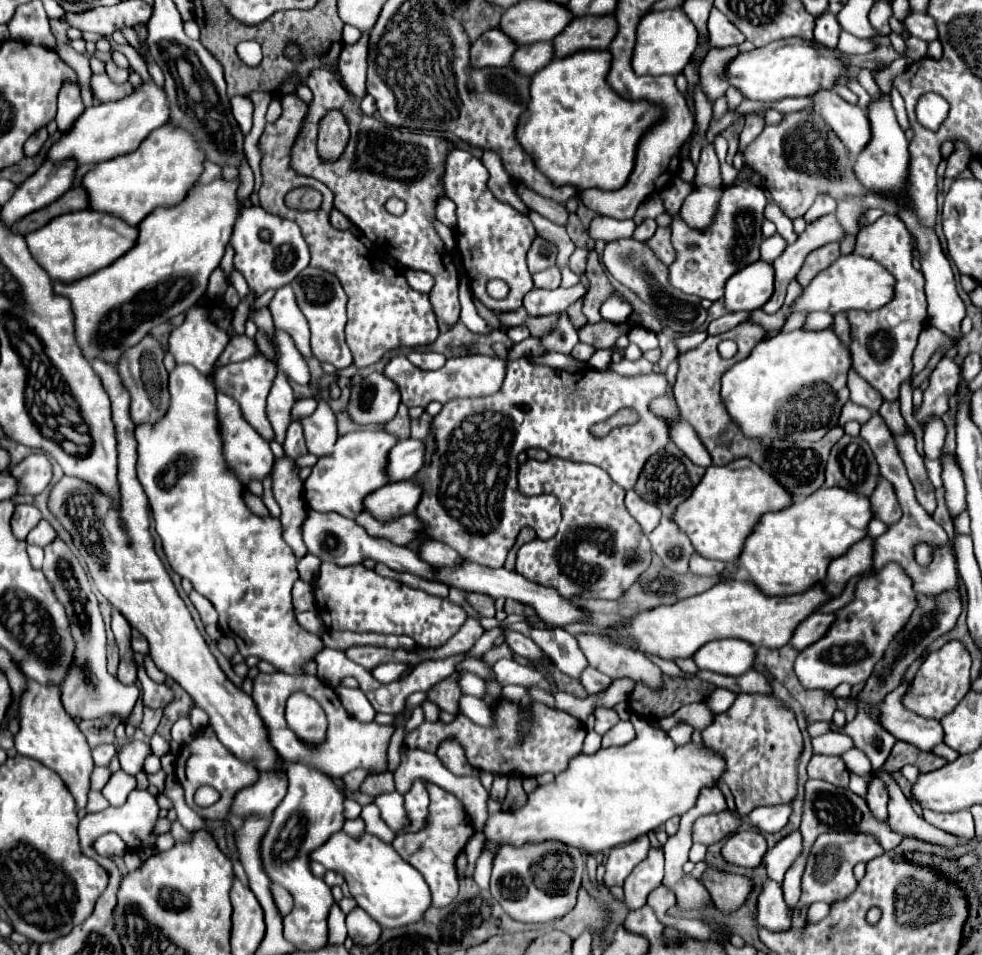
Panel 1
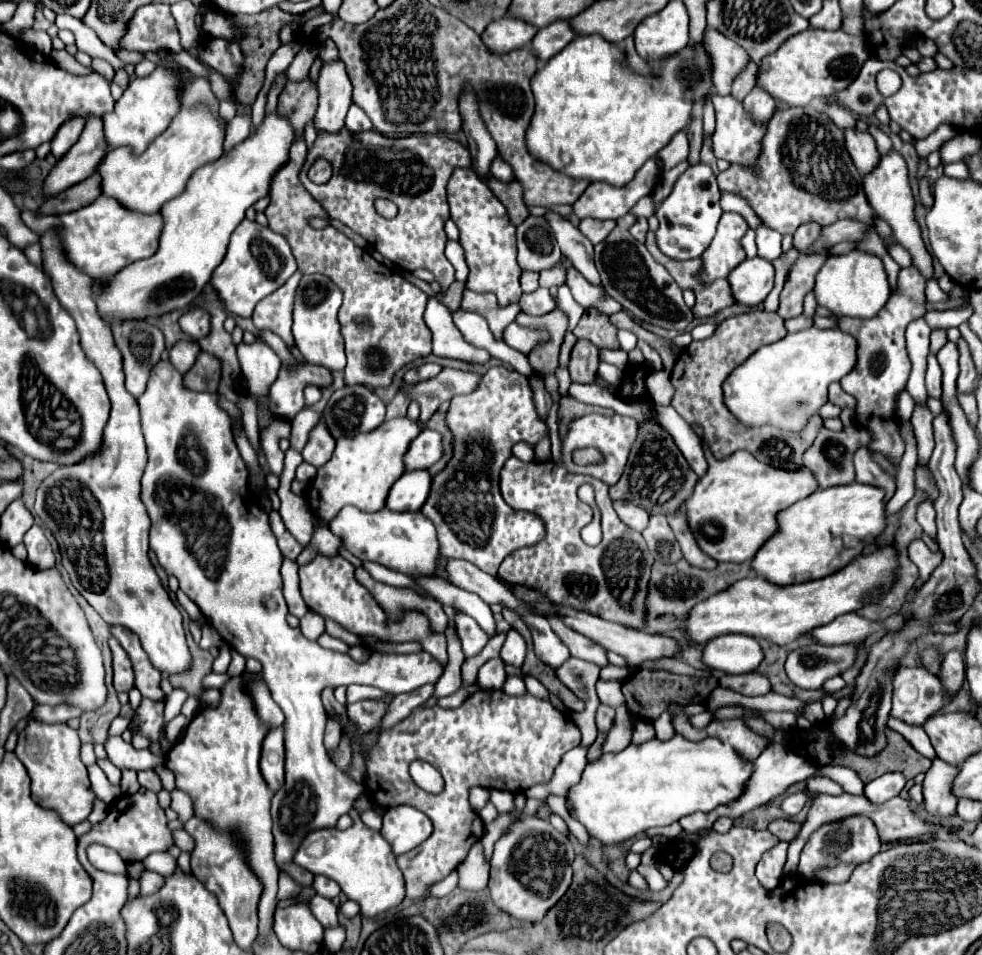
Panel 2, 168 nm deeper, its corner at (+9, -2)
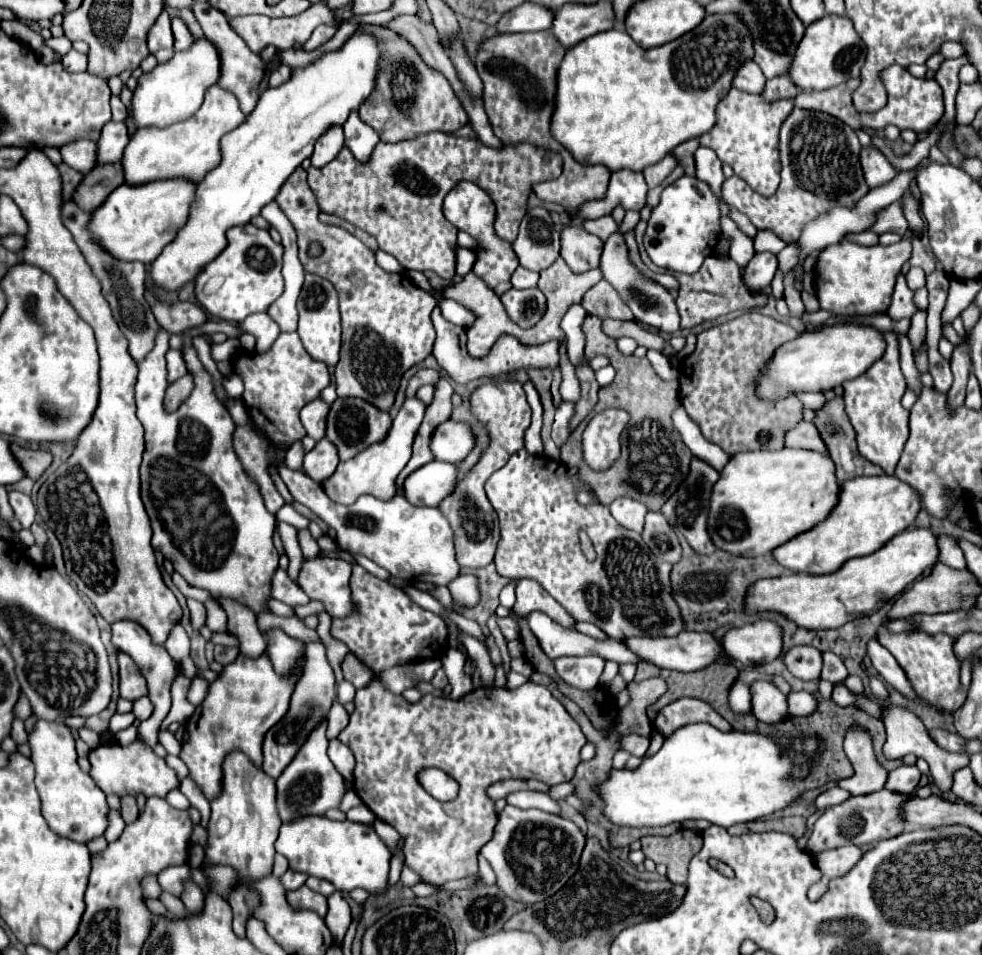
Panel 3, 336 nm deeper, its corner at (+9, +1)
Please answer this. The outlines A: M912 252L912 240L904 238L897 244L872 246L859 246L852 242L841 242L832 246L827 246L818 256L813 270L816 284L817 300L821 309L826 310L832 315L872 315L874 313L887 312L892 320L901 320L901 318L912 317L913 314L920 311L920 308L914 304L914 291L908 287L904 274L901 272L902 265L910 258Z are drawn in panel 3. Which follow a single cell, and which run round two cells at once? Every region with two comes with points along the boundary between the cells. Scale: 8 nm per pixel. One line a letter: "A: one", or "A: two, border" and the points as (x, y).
A: two, border (900, 271), (893, 285), (887, 311)

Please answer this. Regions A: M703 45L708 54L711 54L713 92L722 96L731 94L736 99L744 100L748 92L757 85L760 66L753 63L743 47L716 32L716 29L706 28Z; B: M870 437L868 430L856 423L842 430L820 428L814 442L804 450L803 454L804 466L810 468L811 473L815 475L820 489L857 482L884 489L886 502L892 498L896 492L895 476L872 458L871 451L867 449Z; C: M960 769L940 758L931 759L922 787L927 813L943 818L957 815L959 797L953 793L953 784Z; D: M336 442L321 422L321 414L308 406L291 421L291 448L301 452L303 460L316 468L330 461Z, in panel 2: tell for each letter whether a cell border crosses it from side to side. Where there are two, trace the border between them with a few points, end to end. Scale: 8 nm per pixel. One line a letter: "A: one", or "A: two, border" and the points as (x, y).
A: two, border (750, 58), (745, 67), (733, 80), (730, 87), (731, 93)
B: two, border (866, 446), (862, 445), (852, 455), (855, 481)
C: one
D: two, border (320, 421), (309, 433), (307, 442), (301, 451)

